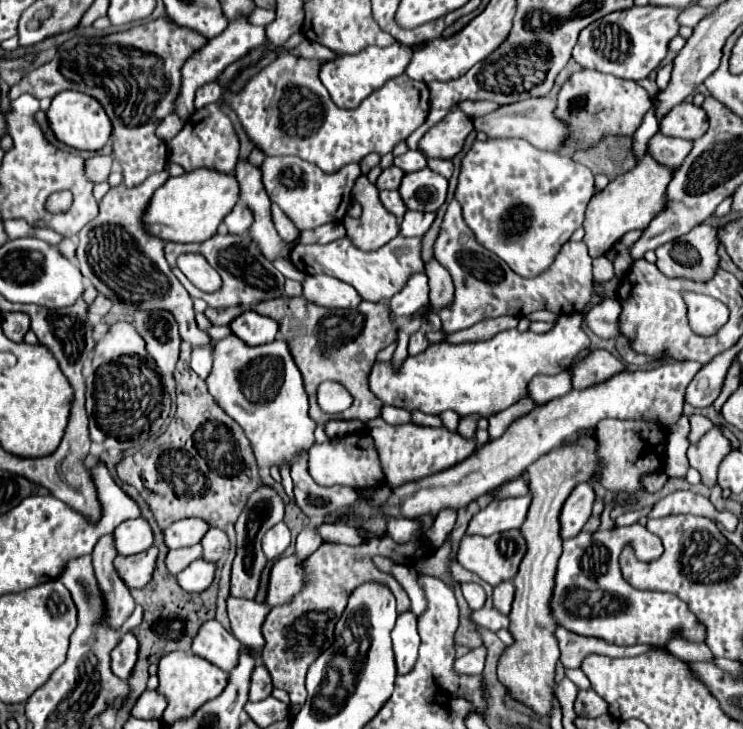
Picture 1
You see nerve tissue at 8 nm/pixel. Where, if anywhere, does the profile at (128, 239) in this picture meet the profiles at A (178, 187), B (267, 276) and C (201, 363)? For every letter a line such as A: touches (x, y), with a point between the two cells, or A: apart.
A: touches (146, 209)
B: touches (174, 273)
C: touches (201, 344)

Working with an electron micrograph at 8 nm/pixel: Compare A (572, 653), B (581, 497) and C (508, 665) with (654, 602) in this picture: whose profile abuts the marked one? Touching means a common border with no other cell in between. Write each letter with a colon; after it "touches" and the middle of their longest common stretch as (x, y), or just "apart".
A: touches (602, 639)
B: touches (574, 535)
C: touches (553, 585)

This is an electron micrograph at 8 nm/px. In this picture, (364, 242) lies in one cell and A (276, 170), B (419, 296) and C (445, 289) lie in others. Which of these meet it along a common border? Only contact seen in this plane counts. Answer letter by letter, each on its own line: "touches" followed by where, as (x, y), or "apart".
A: touches (352, 187)
B: apart
C: apart

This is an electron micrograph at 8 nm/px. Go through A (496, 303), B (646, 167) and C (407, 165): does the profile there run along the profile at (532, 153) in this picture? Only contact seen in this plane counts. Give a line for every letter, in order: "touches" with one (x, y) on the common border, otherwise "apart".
A: touches (482, 244)
B: touches (585, 210)
C: apart

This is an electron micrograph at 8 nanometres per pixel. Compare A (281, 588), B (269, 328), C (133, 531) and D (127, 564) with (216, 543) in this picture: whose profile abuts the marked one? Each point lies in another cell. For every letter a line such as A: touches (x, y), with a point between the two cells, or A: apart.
A: apart
B: apart
C: apart
D: apart

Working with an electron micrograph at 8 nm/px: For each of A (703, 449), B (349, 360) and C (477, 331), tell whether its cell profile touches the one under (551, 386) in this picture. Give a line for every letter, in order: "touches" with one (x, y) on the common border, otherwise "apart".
A: apart
B: touches (370, 388)
C: touches (480, 340)

